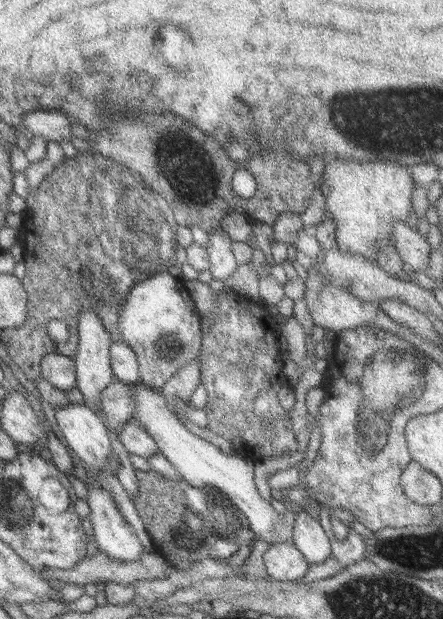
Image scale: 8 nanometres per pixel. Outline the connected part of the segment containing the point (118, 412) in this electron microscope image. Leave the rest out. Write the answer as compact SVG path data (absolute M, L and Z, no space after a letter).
M112 380L99 393L99 410L105 426L121 427L133 416L133 398L129 385Z

